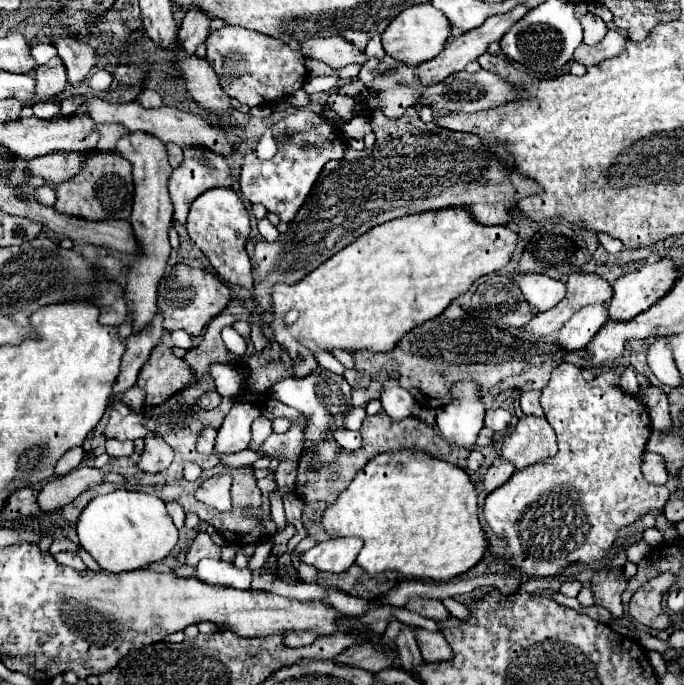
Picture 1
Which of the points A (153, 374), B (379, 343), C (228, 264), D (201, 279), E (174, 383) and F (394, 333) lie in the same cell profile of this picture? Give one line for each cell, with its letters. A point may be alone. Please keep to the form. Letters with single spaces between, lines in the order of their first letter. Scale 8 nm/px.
A E
B F
C
D

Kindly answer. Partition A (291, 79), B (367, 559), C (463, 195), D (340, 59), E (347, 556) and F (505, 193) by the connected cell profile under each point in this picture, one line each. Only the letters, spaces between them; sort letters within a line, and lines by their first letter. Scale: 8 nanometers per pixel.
A
B
C F
D
E

